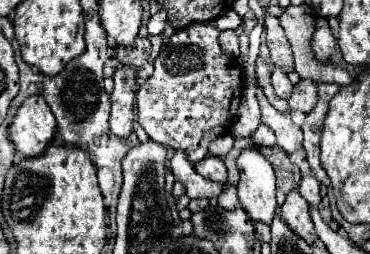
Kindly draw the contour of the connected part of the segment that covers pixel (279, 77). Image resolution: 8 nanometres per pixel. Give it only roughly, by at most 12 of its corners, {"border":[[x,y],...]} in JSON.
{"border":[[280,68],[272,72],[276,96],[290,98],[292,84]]}

